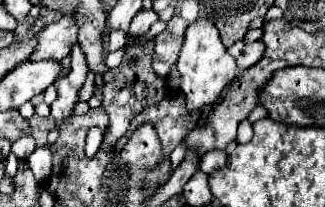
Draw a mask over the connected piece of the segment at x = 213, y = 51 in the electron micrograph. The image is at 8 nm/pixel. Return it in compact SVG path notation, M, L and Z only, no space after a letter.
M198 19L194 25L188 27L176 67L180 71L180 81L182 81L180 89L186 95L186 107L190 111L214 103L222 95L226 85L230 85L238 77L238 67L234 57L226 51L226 47L220 41L218 29L208 19Z

